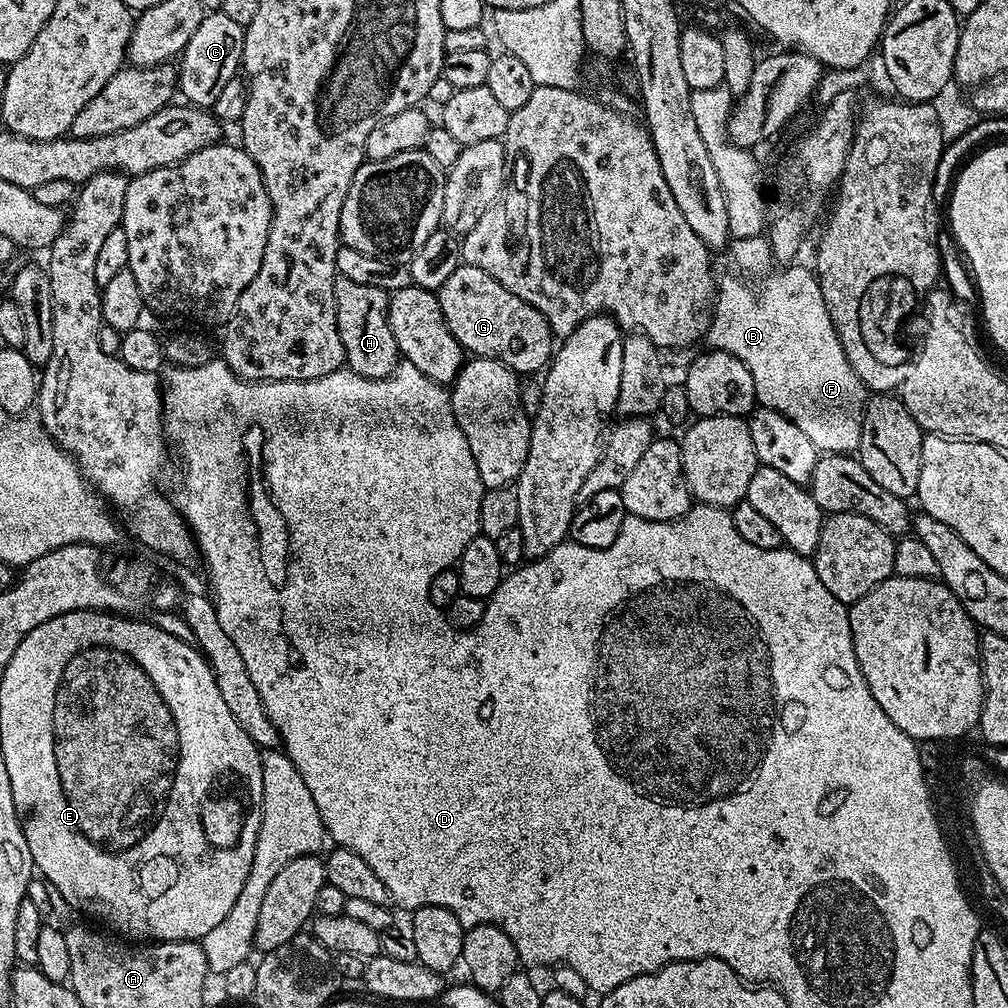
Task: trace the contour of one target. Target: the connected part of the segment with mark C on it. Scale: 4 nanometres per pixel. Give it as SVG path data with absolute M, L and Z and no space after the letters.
M222 11L208 12L202 18L202 23L198 30L194 30L194 35L190 42L186 42L183 52L178 57L178 92L189 105L205 110L211 109L214 102L218 102L218 94L222 94L222 89L226 87L226 82L237 79L241 71L242 50L244 49L244 30L245 25L233 22L226 18Z

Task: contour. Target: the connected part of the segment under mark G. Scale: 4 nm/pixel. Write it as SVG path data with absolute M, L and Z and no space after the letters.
M461 263L454 274L446 278L438 295L446 326L450 326L450 334L454 334L465 353L501 360L517 374L547 369L554 355L554 337L546 318L542 318L530 302L522 302L522 298L510 294L510 290L490 278L486 270Z

